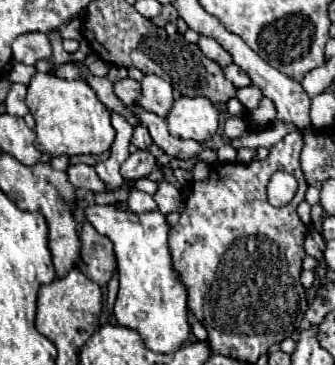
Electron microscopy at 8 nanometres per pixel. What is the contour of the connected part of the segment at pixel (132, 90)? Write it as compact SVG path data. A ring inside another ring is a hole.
M131 77L115 81L115 95L125 103L125 105L133 105L135 101L139 101L139 83Z

